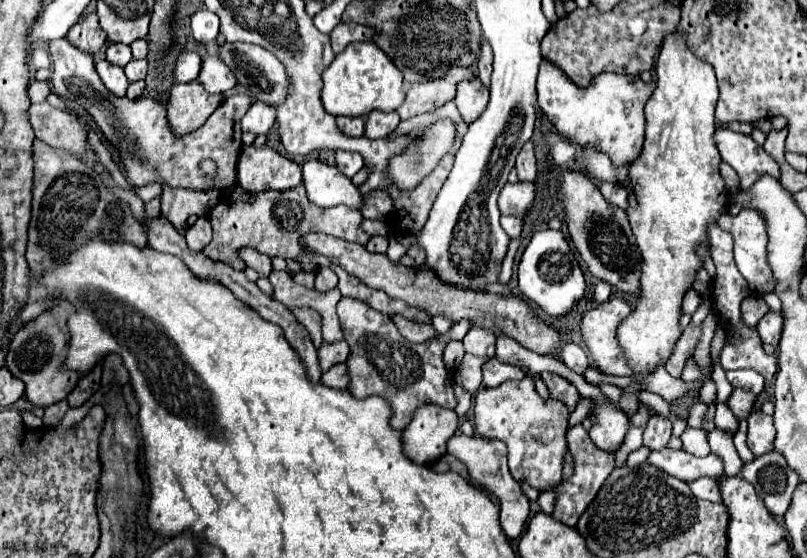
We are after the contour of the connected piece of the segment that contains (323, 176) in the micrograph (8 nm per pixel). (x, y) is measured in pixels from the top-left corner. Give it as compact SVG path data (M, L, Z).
M315 158L303 162L303 184L307 188L307 198L321 208L345 204L361 210L365 204L365 196L345 174Z

